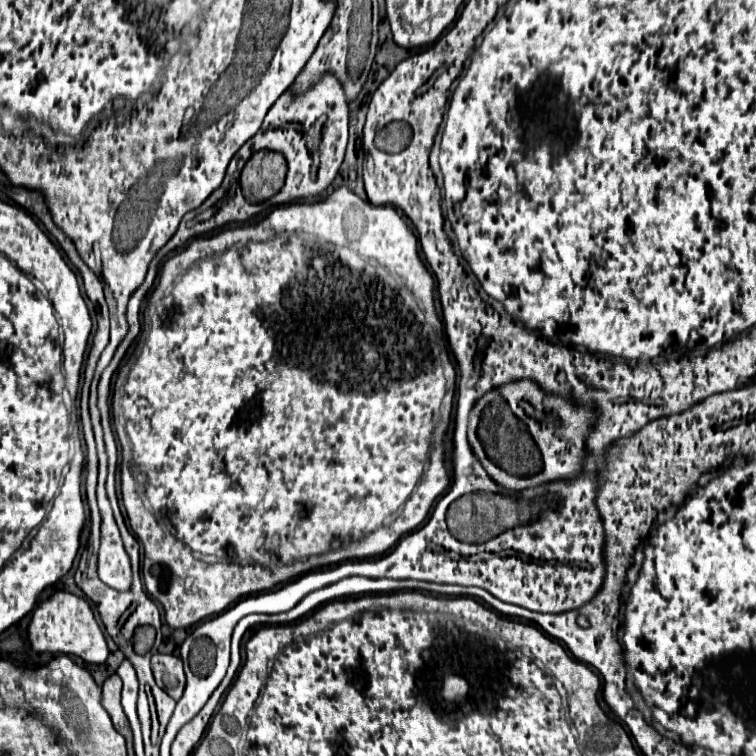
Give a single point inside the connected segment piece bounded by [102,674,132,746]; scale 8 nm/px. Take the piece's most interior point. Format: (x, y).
(111, 690)

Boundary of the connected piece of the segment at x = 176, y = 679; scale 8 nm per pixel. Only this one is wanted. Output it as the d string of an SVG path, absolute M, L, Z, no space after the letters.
M156 652L152 656L152 672L156 678L156 684L170 694L174 700L180 700L184 686L186 686L186 678L184 678L184 670L182 670L182 660L176 656L166 656Z

